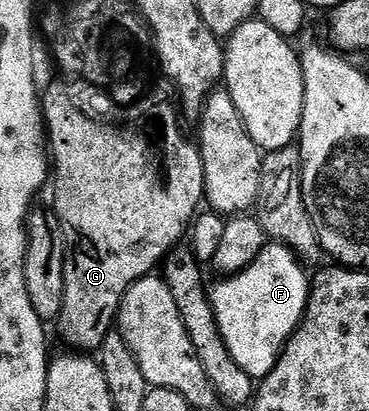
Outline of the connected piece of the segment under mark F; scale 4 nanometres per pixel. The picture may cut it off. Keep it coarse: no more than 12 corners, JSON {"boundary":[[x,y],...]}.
{"boundary":[[266,243],[211,301],[235,362],[260,382],[305,317],[306,265]]}

